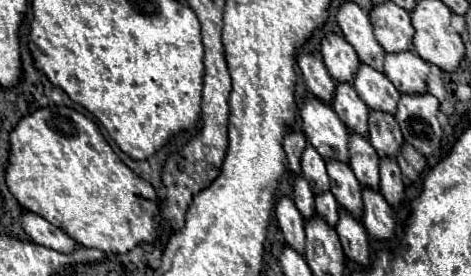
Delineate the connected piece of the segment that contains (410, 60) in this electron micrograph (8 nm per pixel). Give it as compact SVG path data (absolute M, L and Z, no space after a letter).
M414 50L400 54L386 54L384 74L400 94L426 94L426 80L430 64L424 62Z

